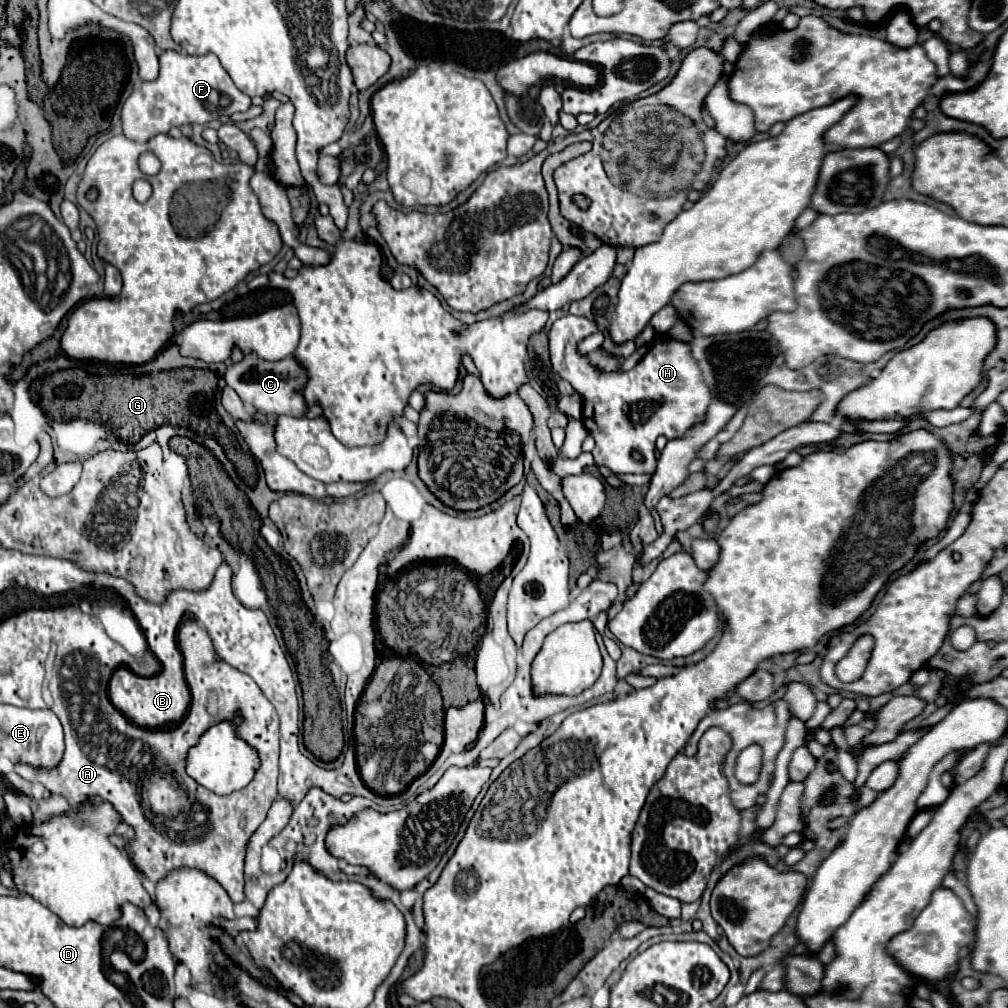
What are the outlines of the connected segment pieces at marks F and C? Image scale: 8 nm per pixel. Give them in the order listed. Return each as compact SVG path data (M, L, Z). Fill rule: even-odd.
M164 51L160 55L160 75L156 81L148 81L140 87L140 91L134 91L128 101L122 107L122 127L124 135L134 141L148 141L150 137L158 133L168 133L174 127L180 125L194 125L194 123L210 123L214 117L228 117L232 113L246 111L250 107L250 97L244 95L230 79L228 71L222 67L216 55L204 55L204 57L194 57L186 53L176 53L176 51Z
M246 353L240 363L234 363L232 367L228 367L224 379L226 379L228 387L232 387L240 395L240 399L244 403L252 405L254 409L258 409L262 413L302 417L306 413L306 409L308 409L302 395L296 393L296 391L300 391L304 387L306 373L298 367L294 357L286 357L282 361L270 363L270 361L258 359L254 353Z

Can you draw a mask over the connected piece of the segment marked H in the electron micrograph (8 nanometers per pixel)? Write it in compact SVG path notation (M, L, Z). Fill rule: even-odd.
M564 315L556 319L548 333L552 367L582 397L582 423L596 441L592 451L596 465L604 465L614 473L654 473L656 439L660 435L680 439L692 425L704 421L710 391L700 365L692 359L688 343L666 337L654 341L634 369L606 373L578 351L578 343L596 331L596 321L586 317Z

